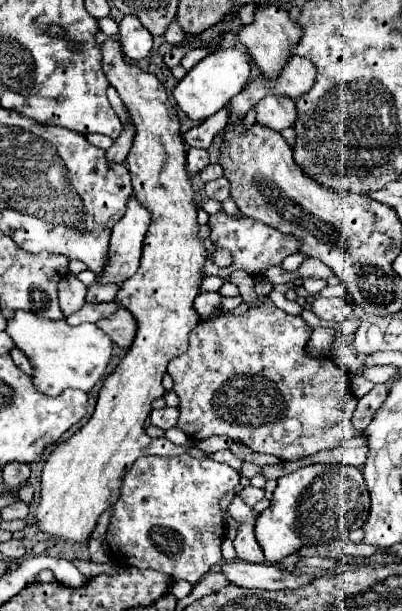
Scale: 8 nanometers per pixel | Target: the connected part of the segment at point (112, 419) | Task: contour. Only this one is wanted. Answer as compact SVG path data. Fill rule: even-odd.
M106 39L104 45L100 45L102 51L102 69L110 81L110 85L118 91L122 103L126 105L132 123L136 127L134 145L126 157L128 171L132 175L134 185L134 197L140 201L142 207L146 207L152 215L150 227L144 237L142 247L142 259L138 271L120 285L116 293L116 303L124 309L128 309L136 321L136 337L124 355L124 359L118 363L118 367L104 379L104 385L98 393L96 409L90 417L90 421L74 433L70 439L62 441L46 459L42 469L42 497L36 511L36 525L54 539L72 541L72 543L86 543L96 527L96 519L112 507L120 497L120 485L124 473L132 467L136 457L142 455L180 455L190 445L174 445L168 439L152 439L144 431L144 419L148 419L152 411L152 401L160 399L164 395L162 377L166 373L166 365L182 355L188 349L188 333L200 323L200 317L196 315L192 301L198 295L198 287L202 281L200 269L206 259L204 241L198 239L198 221L196 221L196 193L192 191L190 177L186 173L186 145L180 135L180 123L176 117L174 107L170 105L166 87L158 81L156 75L142 71L136 65L130 65L122 53L122 47L118 39Z

